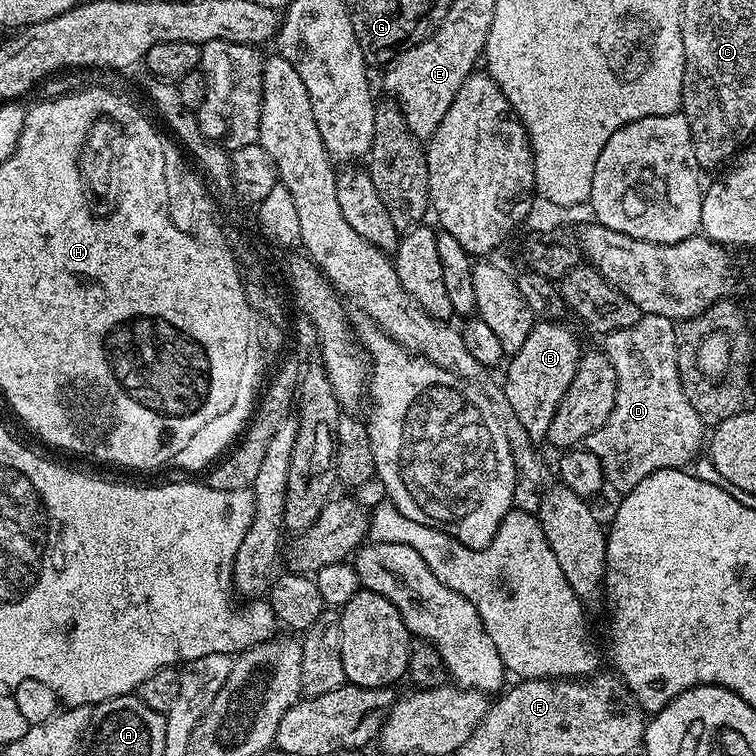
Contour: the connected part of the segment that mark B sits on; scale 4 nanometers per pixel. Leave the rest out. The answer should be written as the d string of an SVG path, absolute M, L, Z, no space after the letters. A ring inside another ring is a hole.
M544 318L533 323L532 328L526 334L526 342L522 342L522 346L517 352L511 353L507 361L508 373L504 376L502 394L514 410L514 418L522 424L522 430L534 442L543 441L547 437L556 408L562 402L566 390L570 390L570 382L574 382L574 374L578 370L578 362L582 355L582 347L580 348L579 342L576 341L575 334L566 325L559 324L560 322L556 318Z

